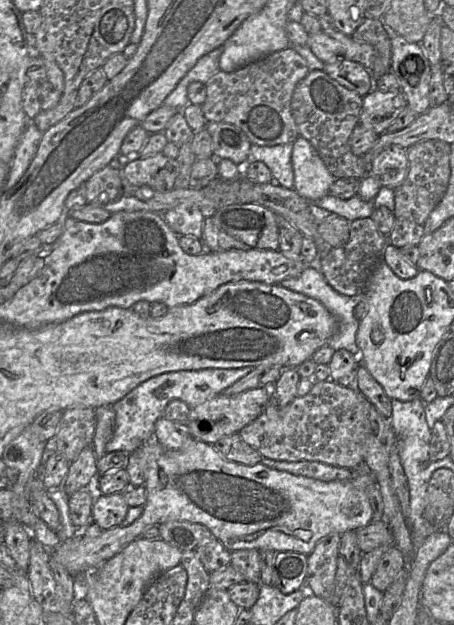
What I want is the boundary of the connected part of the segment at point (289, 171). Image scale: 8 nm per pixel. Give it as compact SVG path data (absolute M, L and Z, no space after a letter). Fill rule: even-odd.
M293 143L275 146L251 145L250 160L263 162L271 171L276 184L287 189L294 188L294 172L292 167Z

